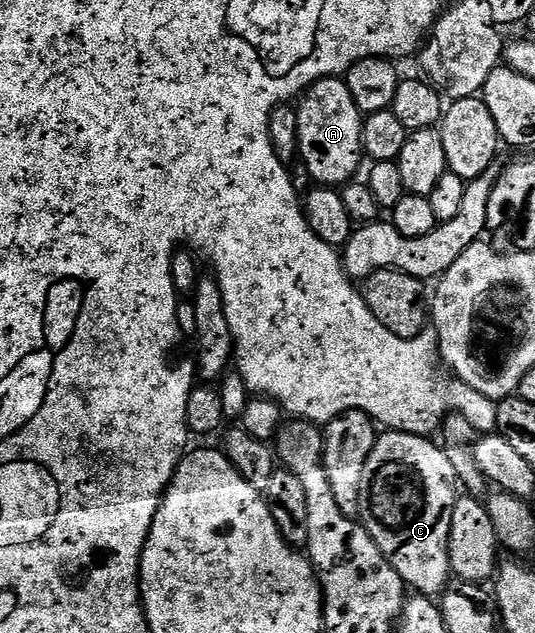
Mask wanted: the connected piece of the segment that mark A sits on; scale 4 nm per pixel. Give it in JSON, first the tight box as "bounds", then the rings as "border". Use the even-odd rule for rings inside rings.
{"bounds":[298,77,364,188],"border":[[[341,77],[321,78],[301,95],[298,112],[298,152],[300,162],[307,166],[319,187],[341,188],[355,177],[358,165],[364,162],[362,123],[364,115],[358,110],[345,81]]]}

